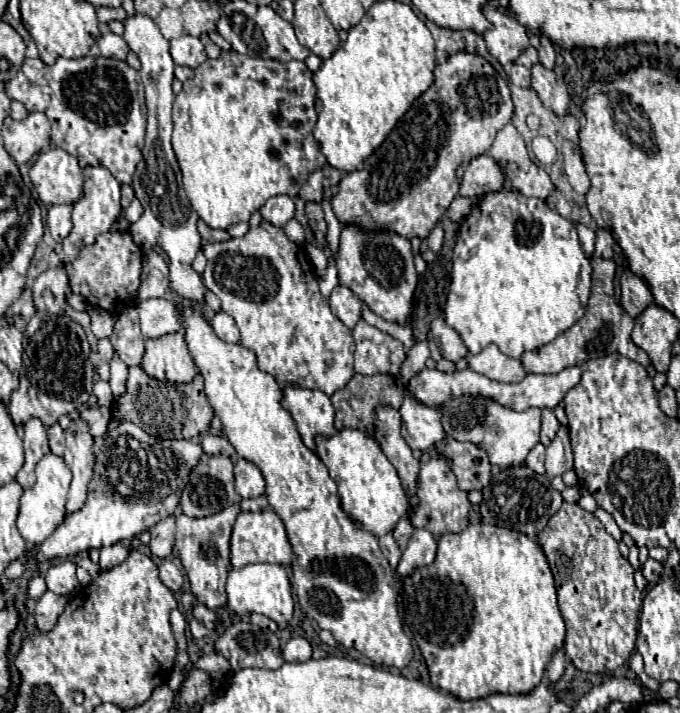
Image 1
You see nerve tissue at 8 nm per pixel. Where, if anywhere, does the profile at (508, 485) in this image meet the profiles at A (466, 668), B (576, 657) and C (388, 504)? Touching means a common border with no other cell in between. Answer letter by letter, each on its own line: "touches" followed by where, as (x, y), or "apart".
A: touches (509, 529)
B: touches (549, 519)
C: apart

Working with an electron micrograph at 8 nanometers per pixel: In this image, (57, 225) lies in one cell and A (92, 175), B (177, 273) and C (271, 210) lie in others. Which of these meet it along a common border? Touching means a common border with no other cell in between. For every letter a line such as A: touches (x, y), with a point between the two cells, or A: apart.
A: touches (71, 226)
B: apart
C: apart

